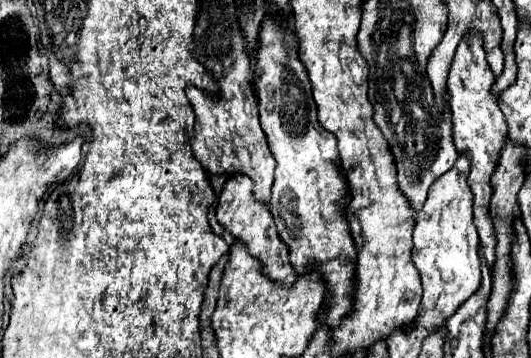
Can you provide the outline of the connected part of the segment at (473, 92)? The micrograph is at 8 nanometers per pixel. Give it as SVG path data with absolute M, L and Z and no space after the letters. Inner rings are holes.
M469 33L469 37L461 41L453 57L453 65L447 77L447 91L449 91L451 113L453 113L455 147L459 153L467 151L471 155L469 189L473 193L473 219L475 219L479 239L483 245L483 255L489 267L493 267L495 263L495 231L489 217L489 197L491 197L489 179L497 165L499 149L505 145L505 137L507 137L507 123L501 113L501 107L497 105L497 95L493 95L493 85L495 85L495 77L485 61L481 33Z

